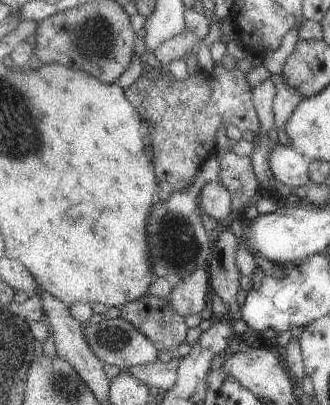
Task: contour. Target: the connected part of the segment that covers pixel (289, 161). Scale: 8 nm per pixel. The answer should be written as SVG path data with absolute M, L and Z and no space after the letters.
M283 144L274 146L270 156L277 180L293 188L306 186L312 181L312 161L313 159L302 154L296 147Z

